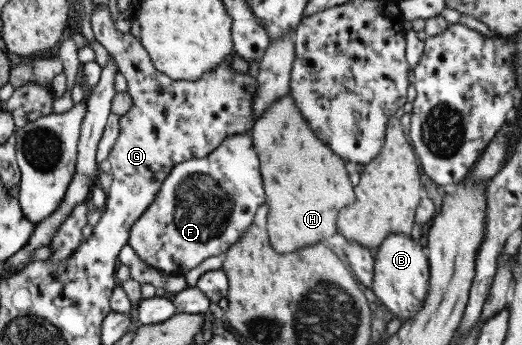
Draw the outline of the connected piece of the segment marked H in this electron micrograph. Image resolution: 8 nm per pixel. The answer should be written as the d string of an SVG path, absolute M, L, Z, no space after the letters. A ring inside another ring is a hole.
M290 94L276 100L272 107L268 107L268 111L264 111L260 119L255 121L250 137L260 157L260 171L266 189L266 203L269 205L267 233L272 247L278 253L287 254L307 245L322 243L336 234L339 211L355 202L353 185L346 169L347 162L338 159L330 146L316 138Z

